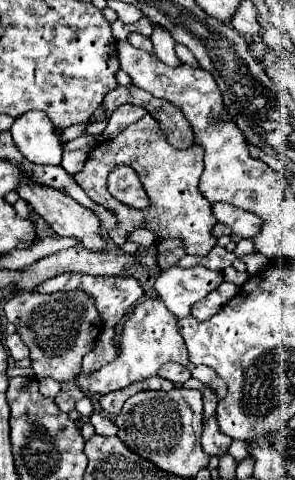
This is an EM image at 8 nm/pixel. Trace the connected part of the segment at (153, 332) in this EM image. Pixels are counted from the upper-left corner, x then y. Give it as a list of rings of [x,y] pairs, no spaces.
[[[149,297],[141,303],[137,303],[129,315],[129,319],[123,323],[123,331],[119,335],[119,357],[105,365],[99,371],[93,371],[89,375],[79,373],[77,383],[81,385],[81,391],[85,395],[105,395],[109,391],[123,389],[135,381],[143,381],[147,377],[157,375],[157,371],[165,363],[189,363],[187,345],[177,329],[177,319],[169,313],[165,303],[159,297]]]

